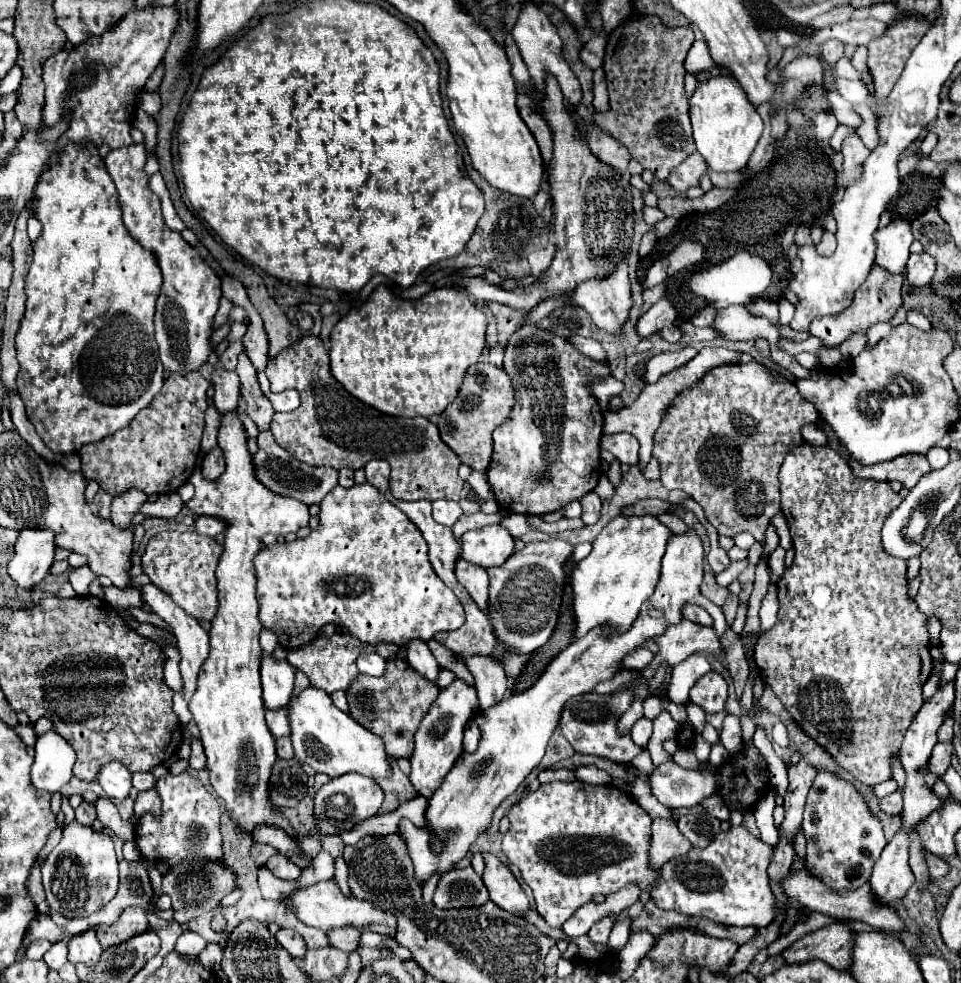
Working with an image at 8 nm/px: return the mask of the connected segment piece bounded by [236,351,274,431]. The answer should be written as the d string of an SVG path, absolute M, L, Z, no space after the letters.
M242 351L242 353L238 355L236 373L240 375L240 381L242 381L244 413L256 423L256 427L258 427L260 431L268 429L268 427L270 427L270 421L272 421L272 415L274 415L274 409L272 409L268 397L264 397L264 395L260 393L258 379L256 379L256 369L254 369L252 361L248 359L246 351Z

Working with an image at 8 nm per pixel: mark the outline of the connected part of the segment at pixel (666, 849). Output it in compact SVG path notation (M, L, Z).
M656 817L652 821L652 847L650 847L650 853L652 853L650 865L652 867L660 867L670 857L688 853L688 847L692 847L692 845L680 833L674 817Z

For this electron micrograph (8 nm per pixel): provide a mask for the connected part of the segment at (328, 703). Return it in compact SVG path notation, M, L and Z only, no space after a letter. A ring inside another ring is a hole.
M310 685L298 695L292 695L288 703L288 721L296 759L310 765L318 773L340 777L354 771L372 779L390 775L390 765L382 741L356 723L350 715L340 711L326 691Z

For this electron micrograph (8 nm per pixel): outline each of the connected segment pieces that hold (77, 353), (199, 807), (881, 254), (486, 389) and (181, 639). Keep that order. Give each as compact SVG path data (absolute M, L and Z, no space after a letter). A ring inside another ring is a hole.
M66 145L66 153L56 155L54 163L42 173L42 177L34 189L32 211L34 211L34 217L42 223L42 233L40 233L38 241L32 241L32 251L34 251L32 265L26 275L26 287L24 287L26 295L28 295L26 313L24 313L24 319L16 333L16 353L18 353L18 363L20 363L16 387L26 405L26 413L30 417L30 421L34 423L36 433L42 437L44 445L52 453L64 455L64 453L76 453L82 445L100 441L100 439L116 433L118 429L122 429L138 415L138 411L148 407L152 403L154 395L160 391L160 387L164 383L164 377L162 377L164 367L162 367L162 361L158 359L158 343L154 341L152 317L154 317L154 307L156 307L156 299L158 299L160 285L162 285L162 271L160 271L160 265L158 265L158 259L154 257L154 253L150 253L148 249L138 245L138 241L134 241L130 231L124 227L116 185L114 185L112 177L108 175L104 159L98 155L96 145Z
M166 773L164 777L158 779L154 787L162 799L162 811L160 819L154 819L152 813L146 813L140 817L134 833L136 833L136 847L140 855L148 861L166 861L170 867L176 865L178 861L190 859L190 857L206 857L210 861L224 861L224 847L222 847L222 833L220 833L220 801L208 793L208 789L200 783L198 777L190 773Z
M894 217L888 223L888 227L878 229L878 233L874 233L874 239L876 239L874 265L882 267L890 275L904 275L910 245L914 241L910 223L906 219Z
M490 363L472 365L466 373L464 385L454 405L450 405L450 409L446 409L440 415L438 421L440 437L462 459L464 465L476 471L486 471L492 457L492 431L508 417L512 405L514 405L514 389L506 371Z
M142 587L140 593L142 593L142 601L144 601L146 605L150 605L150 609L152 609L156 615L160 615L160 617L168 623L170 631L176 635L176 639L178 639L178 651L180 651L180 655L182 655L180 673L182 673L182 681L184 681L184 695L186 695L186 697L192 697L192 695L194 695L194 689L196 689L198 671L200 671L200 667L202 667L202 661L206 661L206 657L208 657L208 653L210 653L208 633L200 627L200 623L198 623L194 617L190 617L188 613L184 613L170 597L168 597L164 591L160 591L158 587Z

